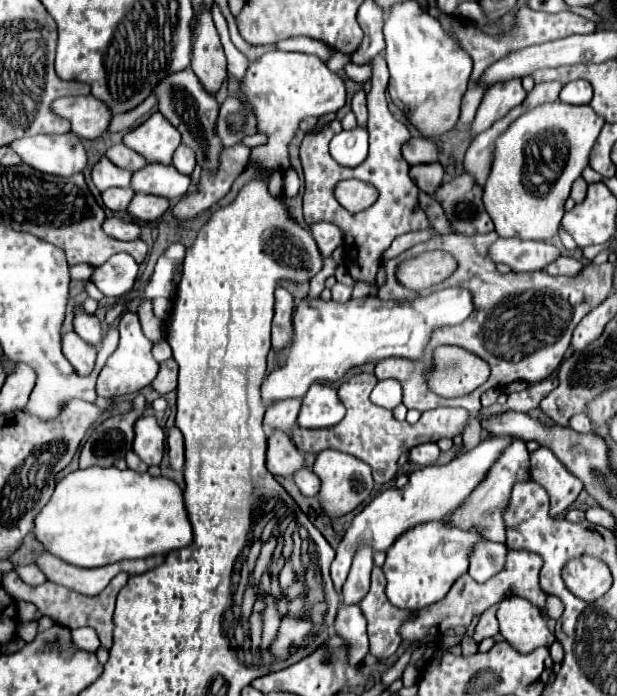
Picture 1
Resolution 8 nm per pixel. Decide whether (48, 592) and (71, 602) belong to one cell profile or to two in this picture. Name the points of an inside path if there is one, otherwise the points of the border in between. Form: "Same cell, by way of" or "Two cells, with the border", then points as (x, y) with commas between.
Same cell, by way of (58, 603)

